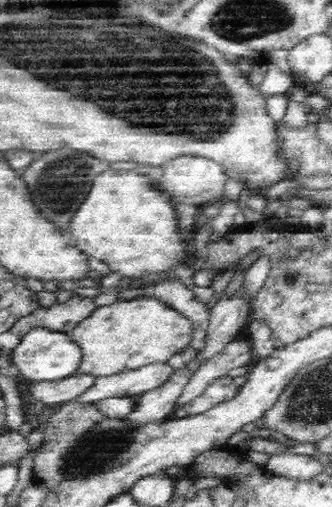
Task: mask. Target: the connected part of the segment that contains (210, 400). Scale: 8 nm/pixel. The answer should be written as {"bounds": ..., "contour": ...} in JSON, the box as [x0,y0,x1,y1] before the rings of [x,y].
{"bounds":[181,374,240,416],"contour":[[[225,374],[215,378],[211,384],[203,388],[201,394],[187,400],[181,406],[186,416],[193,416],[225,400],[233,399],[239,393],[239,389],[240,387],[233,382],[233,378]]]}

